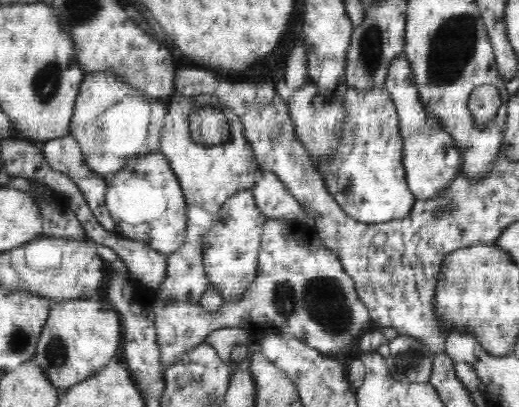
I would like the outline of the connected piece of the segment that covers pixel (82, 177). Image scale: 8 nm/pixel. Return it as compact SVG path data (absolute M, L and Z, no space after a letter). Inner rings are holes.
M69 134L64 137L51 139L43 144L40 144L40 148L41 153L43 153L43 158L46 160L47 164L53 170L59 170L59 172L66 174L78 186L79 191L83 193L85 201L87 201L91 212L95 215L95 219L97 219L97 222L101 224L101 227L109 232L113 231L115 223L113 222L111 213L109 213L109 209L107 209L107 205L105 205L107 178L95 173L95 171L87 165L79 143L77 143L75 137L72 137Z

